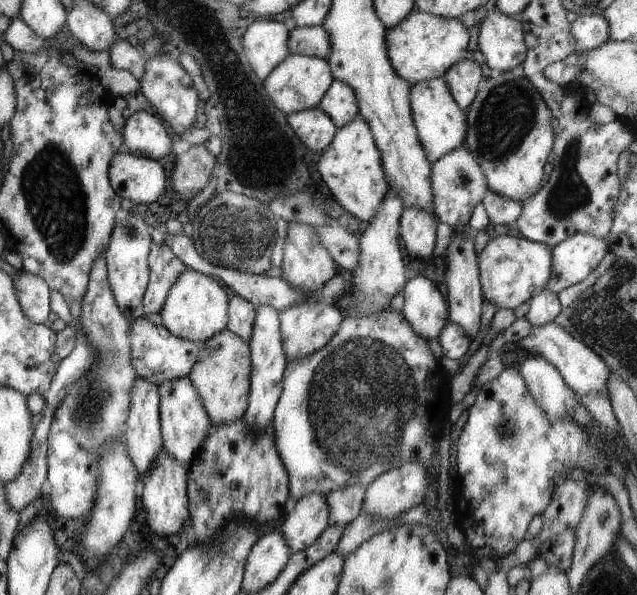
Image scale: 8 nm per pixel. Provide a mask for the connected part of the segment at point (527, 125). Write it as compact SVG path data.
M503 71L493 78L482 78L464 117L463 146L479 165L486 188L495 195L522 202L541 186L543 166L554 141L549 110L531 81Z

